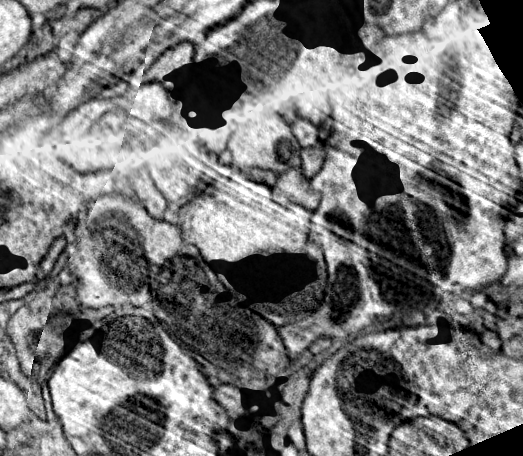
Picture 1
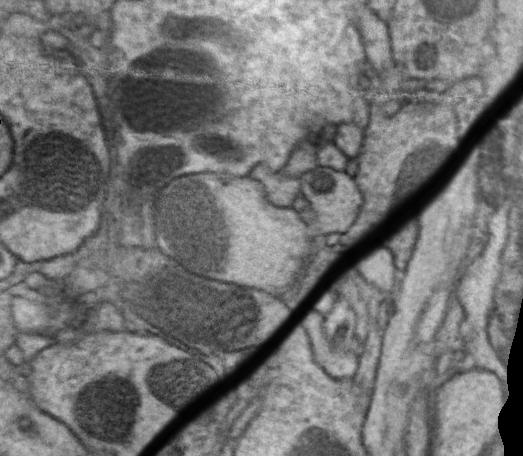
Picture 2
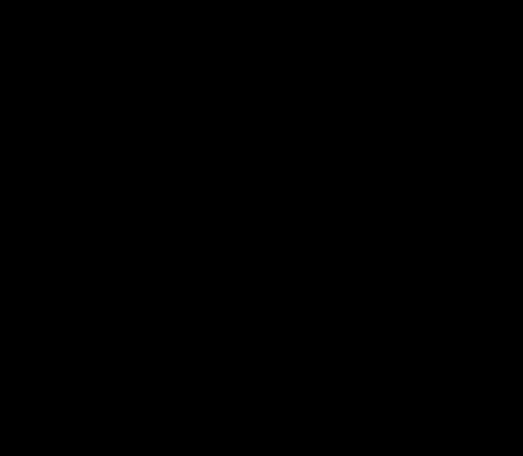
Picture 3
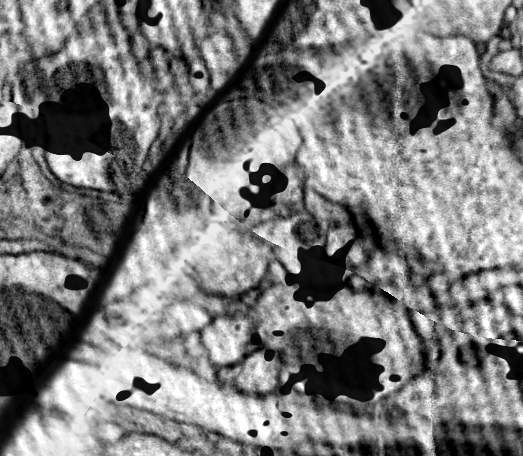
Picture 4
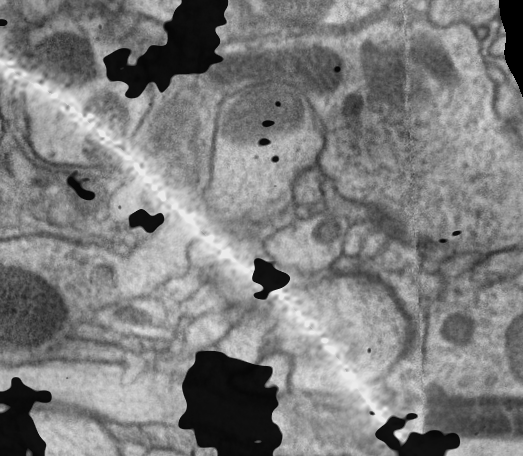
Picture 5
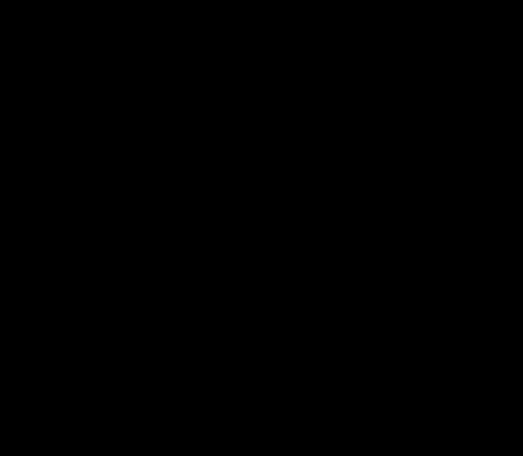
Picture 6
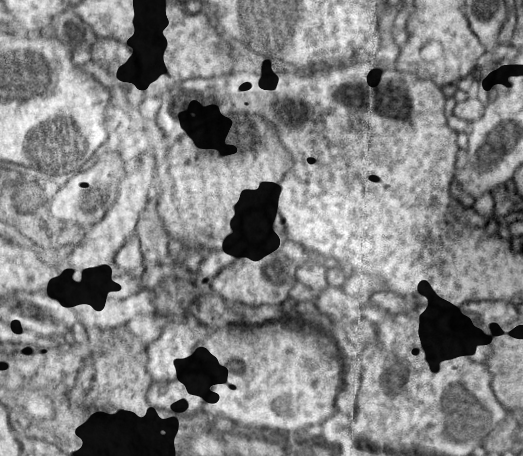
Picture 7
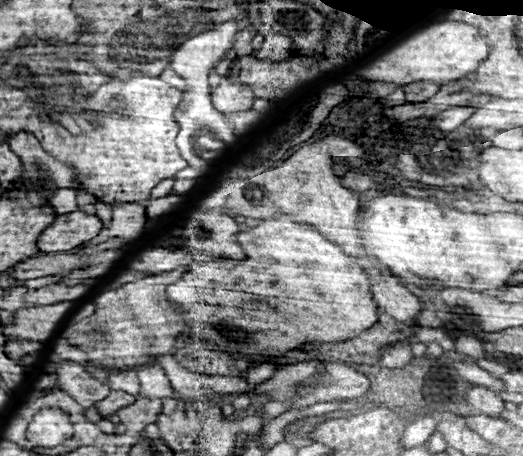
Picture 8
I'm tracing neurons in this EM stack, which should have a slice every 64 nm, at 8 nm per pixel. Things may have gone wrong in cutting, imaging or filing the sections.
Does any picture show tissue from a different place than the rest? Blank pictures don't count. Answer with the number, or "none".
8

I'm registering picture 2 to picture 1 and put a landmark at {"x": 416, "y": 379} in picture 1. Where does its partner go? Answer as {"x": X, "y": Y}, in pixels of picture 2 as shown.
{"x": 47, "y": 124}

